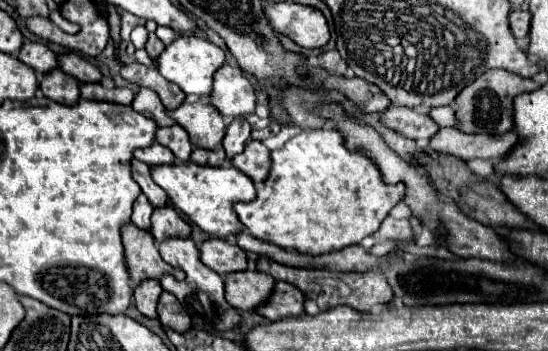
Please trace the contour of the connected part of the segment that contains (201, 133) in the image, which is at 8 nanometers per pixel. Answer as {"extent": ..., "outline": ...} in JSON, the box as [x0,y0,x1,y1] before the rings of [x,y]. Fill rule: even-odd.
{"extent":[170,102,226,150],"outline":[[[184,102],[180,108],[172,110],[170,116],[188,132],[190,142],[196,148],[214,150],[226,134],[222,114],[210,104]]]}

